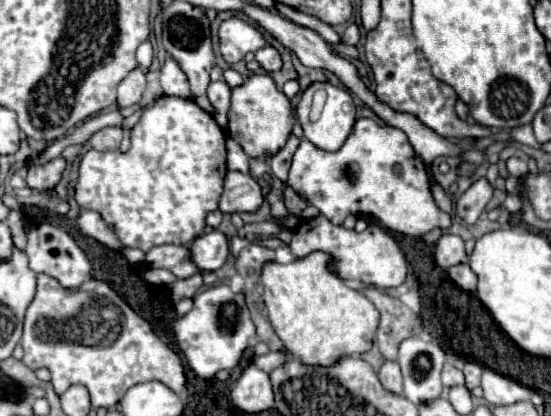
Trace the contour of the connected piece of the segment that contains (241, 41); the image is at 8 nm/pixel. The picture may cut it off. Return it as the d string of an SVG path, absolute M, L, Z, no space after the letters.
M229 17L219 25L219 47L221 55L229 65L239 63L245 53L255 53L265 47L267 41L259 27L245 23L239 17Z

